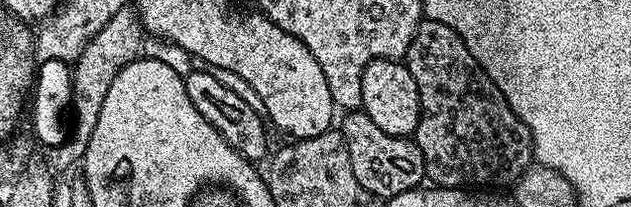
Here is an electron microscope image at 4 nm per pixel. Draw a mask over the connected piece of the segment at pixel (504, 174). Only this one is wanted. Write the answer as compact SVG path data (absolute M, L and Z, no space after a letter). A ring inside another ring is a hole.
M421 20L408 47L406 63L410 74L414 74L414 82L418 82L420 117L414 139L418 150L422 150L425 177L441 188L465 190L500 190L496 188L507 189L515 184L534 160L530 130L514 114L496 83L477 64L459 34L437 20Z

